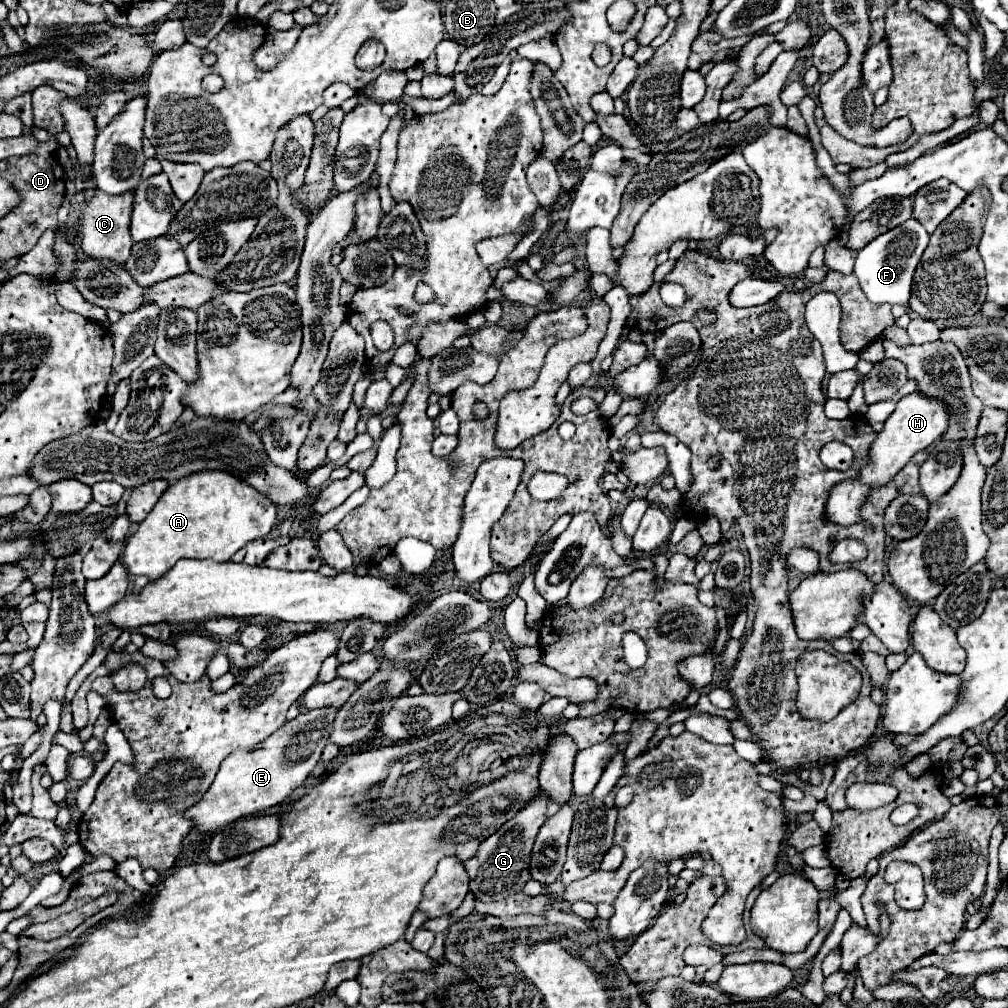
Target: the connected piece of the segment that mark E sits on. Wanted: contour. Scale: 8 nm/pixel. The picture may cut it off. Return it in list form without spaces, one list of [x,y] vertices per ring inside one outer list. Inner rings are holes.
[[[334,708],[310,710],[308,714],[300,714],[292,722],[286,722],[256,750],[238,750],[230,754],[222,762],[210,790],[202,796],[198,804],[184,812],[186,818],[194,822],[200,834],[210,834],[224,824],[230,824],[238,818],[262,814],[264,810],[284,802],[292,794],[292,790],[304,784],[304,780],[318,764],[322,750],[330,738],[334,714]]]

